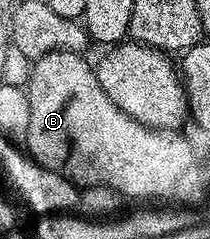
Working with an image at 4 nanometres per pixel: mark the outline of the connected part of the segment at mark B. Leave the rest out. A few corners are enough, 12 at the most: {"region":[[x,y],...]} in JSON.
{"region":[[80,52],[32,61],[24,147],[78,186],[172,197],[171,128],[123,114]]}

